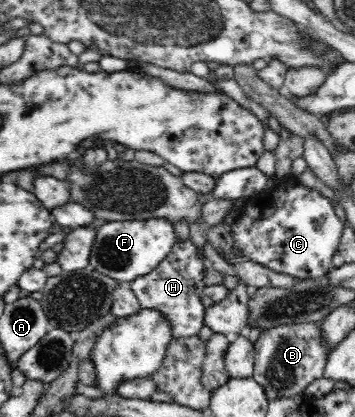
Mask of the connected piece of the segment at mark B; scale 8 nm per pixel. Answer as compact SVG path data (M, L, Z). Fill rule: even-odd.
M309 322L309 324L291 324L291 326L277 326L277 328L271 328L271 330L265 330L265 332L261 332L259 339L254 344L254 374L253 377L255 379L255 382L261 386L261 388L265 391L267 400L277 400L277 398L295 398L301 397L302 401L304 400L303 394L305 390L307 390L308 386L311 386L315 380L319 380L319 378L323 378L324 374L324 368L326 365L326 350L324 350L324 346L322 345L320 330L319 330L319 323L318 324L312 324L312 322Z

